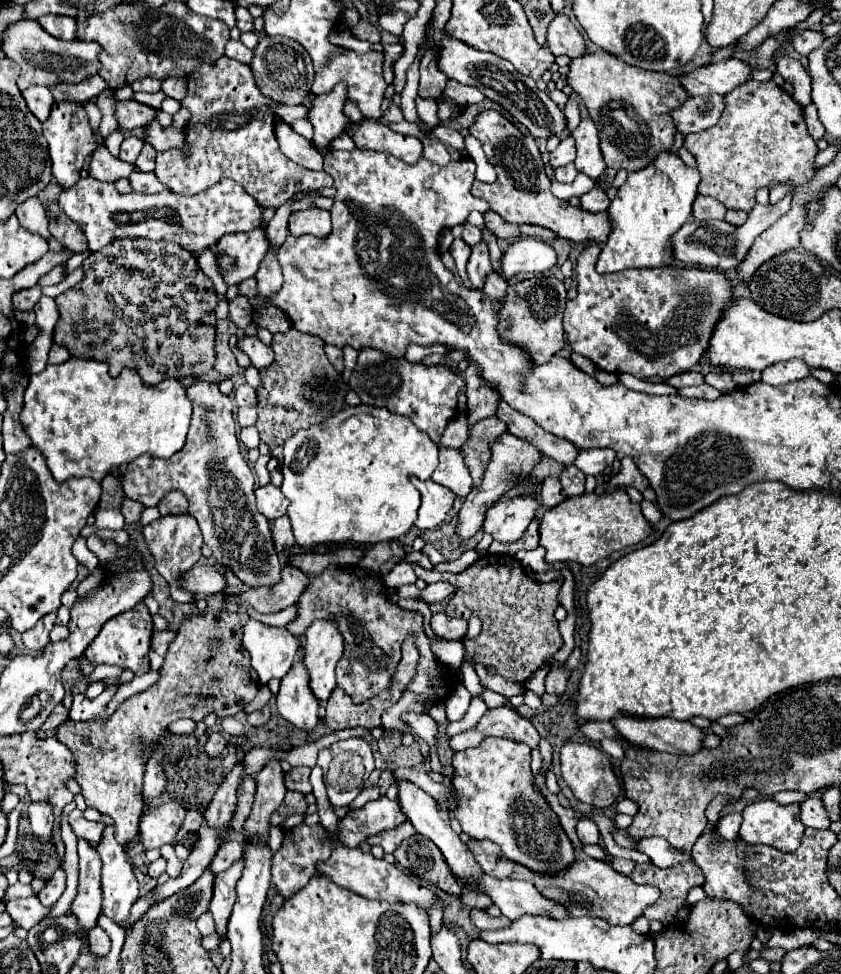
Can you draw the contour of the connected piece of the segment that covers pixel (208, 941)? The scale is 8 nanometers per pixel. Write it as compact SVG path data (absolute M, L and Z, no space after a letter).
M236 861L228 871L216 875L214 897L212 897L212 903L210 903L210 913L214 915L216 933L202 937L202 947L206 951L218 949L220 941L226 937L228 919L230 919L232 905L234 905L234 899L236 899L236 879L238 877L240 877L240 861Z

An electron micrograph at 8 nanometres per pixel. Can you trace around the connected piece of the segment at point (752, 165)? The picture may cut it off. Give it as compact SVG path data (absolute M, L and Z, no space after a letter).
M746 81L732 93L728 93L724 97L724 103L726 107L722 111L722 117L712 129L686 137L686 149L696 157L698 171L702 175L698 193L718 199L728 209L742 209L750 213L752 207L756 205L754 195L760 187L772 187L772 183L786 179L792 179L794 185L800 185L806 183L806 179L816 173L816 169L812 167L818 153L816 143L806 131L800 105L782 87L778 87L772 81L766 83Z

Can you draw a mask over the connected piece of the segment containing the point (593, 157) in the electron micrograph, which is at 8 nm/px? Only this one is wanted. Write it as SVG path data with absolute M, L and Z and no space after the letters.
M590 119L580 121L578 129L572 133L576 139L576 159L574 165L580 173L588 175L592 181L598 181L598 177L604 173L606 163L600 151L600 143L598 143L598 131L594 127L594 123Z

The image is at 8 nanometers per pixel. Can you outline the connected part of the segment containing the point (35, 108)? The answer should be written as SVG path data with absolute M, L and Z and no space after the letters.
M32 85L28 89L22 91L24 99L26 99L26 105L28 109L34 113L34 117L38 121L46 121L48 115L50 115L50 109L52 109L52 103L54 103L54 97L52 93L46 89L46 87L40 87L40 85Z

